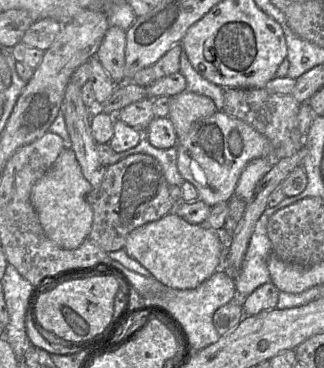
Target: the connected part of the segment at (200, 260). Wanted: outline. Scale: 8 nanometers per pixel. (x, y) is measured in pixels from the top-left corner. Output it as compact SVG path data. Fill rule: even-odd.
M174 210L159 220L134 229L128 235L123 249L131 258L146 268L153 278L174 289L194 289L223 266L223 238L221 233L205 225L190 224Z

